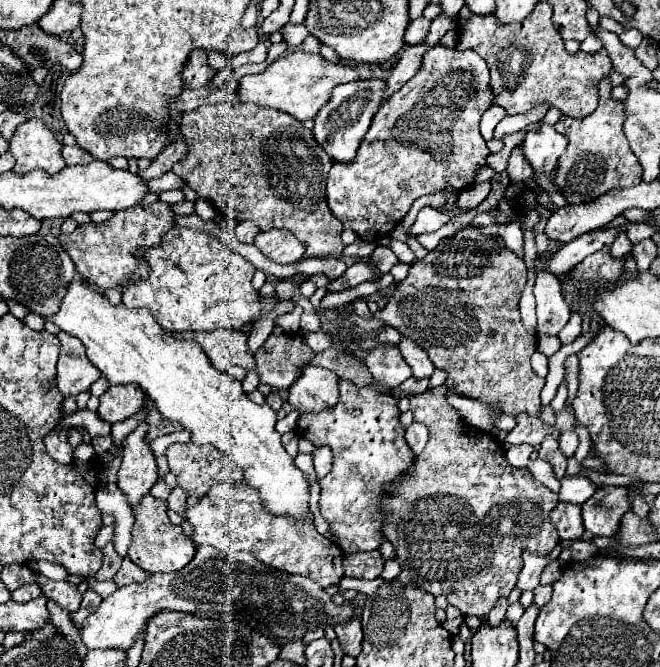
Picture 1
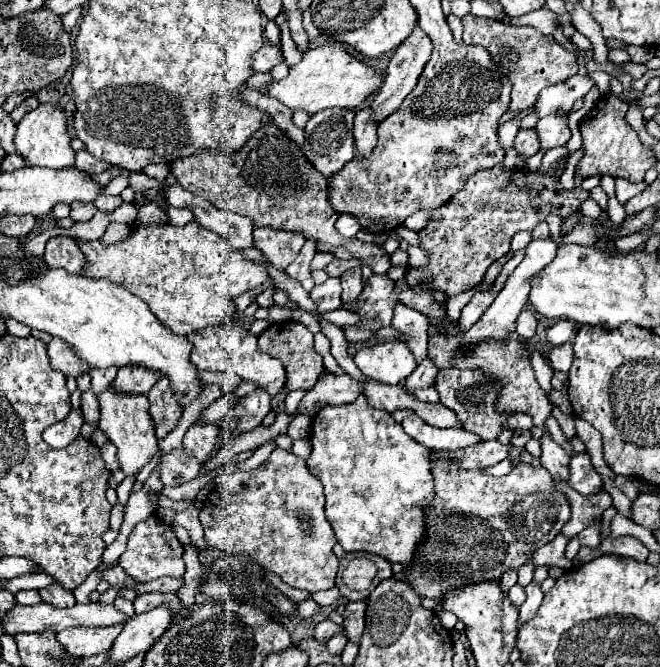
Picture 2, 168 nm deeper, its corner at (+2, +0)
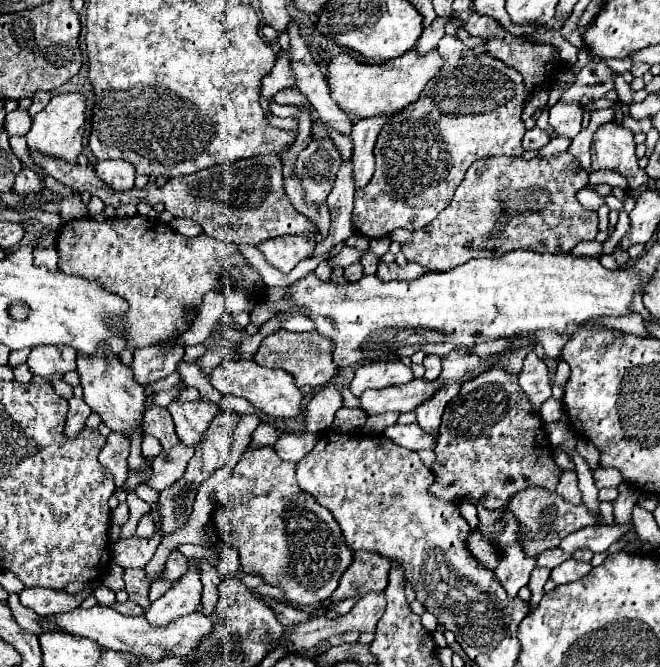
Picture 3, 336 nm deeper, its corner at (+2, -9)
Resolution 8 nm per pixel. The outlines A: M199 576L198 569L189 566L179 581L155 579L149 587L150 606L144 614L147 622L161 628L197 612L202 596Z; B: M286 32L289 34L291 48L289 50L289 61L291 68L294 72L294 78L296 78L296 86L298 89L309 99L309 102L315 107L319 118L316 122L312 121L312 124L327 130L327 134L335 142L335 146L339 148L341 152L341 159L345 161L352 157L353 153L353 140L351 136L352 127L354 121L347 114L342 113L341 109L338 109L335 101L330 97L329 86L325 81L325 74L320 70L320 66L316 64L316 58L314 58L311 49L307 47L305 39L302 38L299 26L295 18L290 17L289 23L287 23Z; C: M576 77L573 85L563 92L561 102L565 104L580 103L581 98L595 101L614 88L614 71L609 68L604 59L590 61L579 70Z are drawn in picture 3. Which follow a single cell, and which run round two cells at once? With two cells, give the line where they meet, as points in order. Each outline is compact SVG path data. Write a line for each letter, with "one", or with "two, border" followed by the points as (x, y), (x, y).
A: two, border (178, 582), (164, 592), (150, 603)
B: two, border (319, 117), (336, 130), (342, 133), (350, 133)
C: one

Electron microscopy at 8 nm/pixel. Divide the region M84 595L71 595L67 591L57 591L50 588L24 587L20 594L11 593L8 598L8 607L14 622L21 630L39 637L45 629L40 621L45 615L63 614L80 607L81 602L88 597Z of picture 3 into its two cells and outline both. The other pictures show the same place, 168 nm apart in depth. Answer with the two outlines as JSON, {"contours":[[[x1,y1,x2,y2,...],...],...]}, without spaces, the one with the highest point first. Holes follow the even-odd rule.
{"contours":[[[24,587,18,595,21,605,30,608,43,619,45,615,63,614,80,607,81,602,89,594,71,595,67,591,57,591,50,588]],[[11,593,9,596,8,607,10,613,13,615,14,622,17,622,18,626,21,627,21,630,25,630,38,637,44,632,45,629,43,629,40,624,42,618,40,618,39,615,30,608,21,605,17,593]]]}

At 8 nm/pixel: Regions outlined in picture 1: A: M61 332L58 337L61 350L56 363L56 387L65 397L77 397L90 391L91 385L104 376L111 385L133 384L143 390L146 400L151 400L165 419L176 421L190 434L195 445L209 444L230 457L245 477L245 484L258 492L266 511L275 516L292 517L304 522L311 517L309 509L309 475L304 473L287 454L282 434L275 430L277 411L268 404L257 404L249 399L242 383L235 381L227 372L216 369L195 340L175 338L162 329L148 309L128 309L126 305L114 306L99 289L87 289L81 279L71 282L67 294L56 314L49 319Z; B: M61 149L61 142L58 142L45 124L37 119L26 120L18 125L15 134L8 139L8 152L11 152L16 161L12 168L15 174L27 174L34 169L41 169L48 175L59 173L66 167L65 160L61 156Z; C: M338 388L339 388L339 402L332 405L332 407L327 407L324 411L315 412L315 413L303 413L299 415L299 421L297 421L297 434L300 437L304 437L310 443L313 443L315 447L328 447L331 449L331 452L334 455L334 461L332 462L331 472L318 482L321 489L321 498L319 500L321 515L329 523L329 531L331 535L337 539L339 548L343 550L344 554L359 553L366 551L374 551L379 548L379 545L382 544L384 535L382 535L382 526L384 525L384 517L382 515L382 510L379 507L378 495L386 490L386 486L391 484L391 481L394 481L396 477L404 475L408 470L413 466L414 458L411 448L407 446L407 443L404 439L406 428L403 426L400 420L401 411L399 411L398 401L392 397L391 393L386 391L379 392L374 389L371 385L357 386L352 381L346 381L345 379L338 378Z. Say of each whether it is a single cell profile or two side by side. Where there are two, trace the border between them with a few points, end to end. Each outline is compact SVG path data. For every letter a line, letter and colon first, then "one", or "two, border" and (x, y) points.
A: two, border (61, 332), (67, 332), (80, 341), (86, 356), (102, 375)
B: one
C: one

